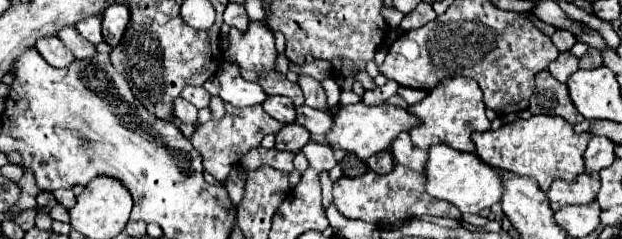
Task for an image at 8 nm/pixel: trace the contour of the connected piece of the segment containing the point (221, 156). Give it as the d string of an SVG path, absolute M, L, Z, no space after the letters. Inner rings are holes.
M225 104L225 116L221 120L209 120L207 124L197 126L195 134L191 136L191 144L203 156L205 172L209 172L219 184L225 184L231 168L237 166L239 160L251 148L257 148L267 134L275 134L277 130L281 130L281 126L283 124L273 120L273 118L269 118L265 114L265 110L261 110L261 106L237 108L237 106Z

